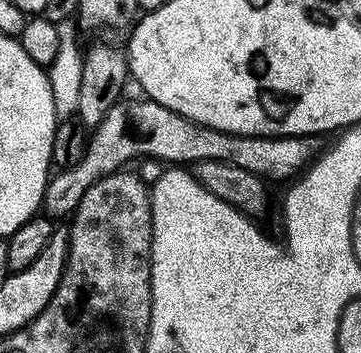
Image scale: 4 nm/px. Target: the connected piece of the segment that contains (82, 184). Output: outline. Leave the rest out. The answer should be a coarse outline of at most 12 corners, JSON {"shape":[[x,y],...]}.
{"shape":[[117,101],[81,162],[49,176],[49,218],[94,183],[151,159],[291,178],[315,136],[234,135],[157,101]]}

